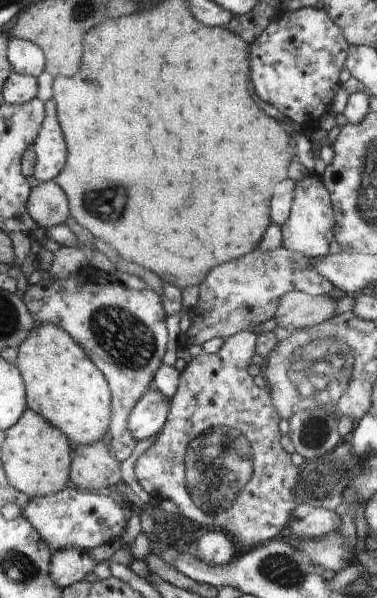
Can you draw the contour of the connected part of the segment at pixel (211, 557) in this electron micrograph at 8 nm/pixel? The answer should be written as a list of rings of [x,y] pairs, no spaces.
[[[219,529],[204,533],[191,549],[198,559],[209,566],[222,567],[234,557],[231,537]]]

